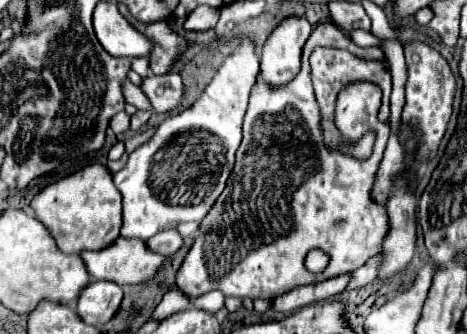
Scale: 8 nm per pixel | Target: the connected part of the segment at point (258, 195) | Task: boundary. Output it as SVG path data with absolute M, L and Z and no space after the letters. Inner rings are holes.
M324 21L320 23L310 39L306 41L304 53L302 53L302 71L298 77L292 79L286 87L266 87L262 79L256 81L252 93L250 93L250 105L244 117L244 139L236 155L234 171L230 173L226 191L218 197L218 203L212 207L210 215L200 225L200 235L196 237L192 249L188 251L176 283L188 297L200 297L208 291L222 291L224 295L232 297L248 297L248 299L264 299L272 301L278 295L284 295L284 291L292 291L296 287L314 283L314 281L326 281L336 275L352 273L358 267L362 267L370 257L380 253L382 239L386 235L386 207L378 205L372 197L372 185L374 175L378 171L378 163L382 161L382 153L388 141L390 125L382 125L376 115L380 107L382 91L380 87L372 83L354 82L354 85L346 87L342 95L338 97L336 107L336 125L342 131L346 139L360 139L366 131L376 134L376 145L370 161L356 161L348 159L346 155L338 155L334 151L328 151L324 147L323 133L318 129L318 101L312 91L312 79L310 79L310 53L316 47L336 47L346 49L356 57L362 59L374 59L374 61L386 61L386 55L382 49L376 47L358 47L342 29L338 29L334 23ZM310 249L322 249L330 255L330 265L322 275L312 275L304 267L304 257Z

